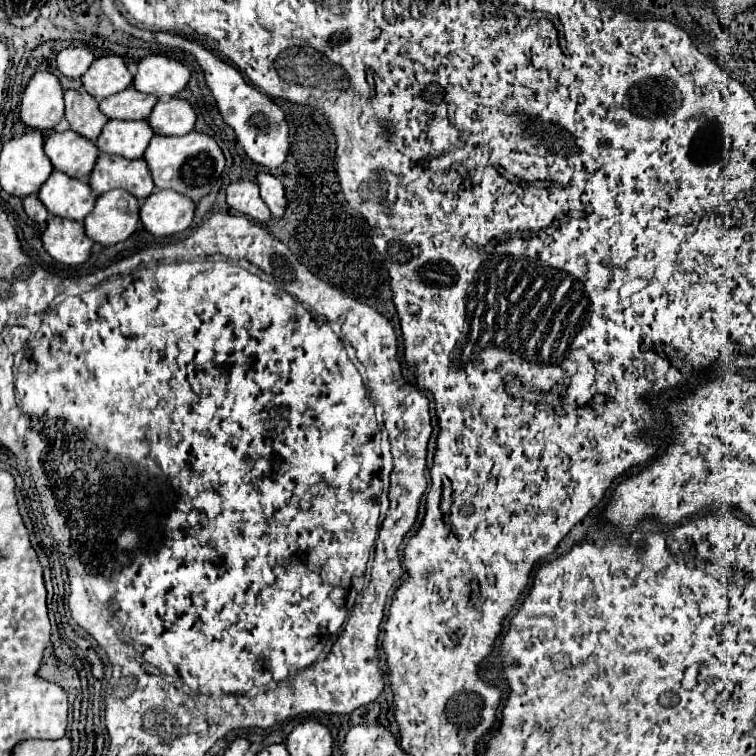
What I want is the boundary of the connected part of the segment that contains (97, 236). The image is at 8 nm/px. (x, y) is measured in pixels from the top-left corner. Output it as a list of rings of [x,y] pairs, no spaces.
[[[110,190],[98,196],[94,210],[84,218],[86,236],[100,244],[112,246],[130,238],[138,226],[138,200],[126,190]]]

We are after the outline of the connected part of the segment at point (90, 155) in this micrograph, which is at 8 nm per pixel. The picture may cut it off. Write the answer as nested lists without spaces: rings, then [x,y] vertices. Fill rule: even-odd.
[[[72,130],[52,134],[44,142],[44,152],[50,158],[54,170],[60,170],[78,180],[90,178],[90,172],[98,158],[96,144]]]

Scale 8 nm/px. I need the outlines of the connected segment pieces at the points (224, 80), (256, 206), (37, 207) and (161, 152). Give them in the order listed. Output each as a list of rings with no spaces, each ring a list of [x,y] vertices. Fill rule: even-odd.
[[[174,36],[174,48],[190,52],[200,68],[204,70],[206,84],[216,100],[216,106],[224,118],[224,122],[236,132],[238,142],[242,144],[244,152],[248,158],[264,168],[276,168],[286,160],[290,140],[288,140],[288,124],[284,120],[284,112],[280,106],[276,106],[266,94],[260,94],[254,86],[244,82],[244,76],[228,62],[222,58],[214,56],[210,50],[204,48],[201,44],[186,40],[182,36]]]
[[[248,180],[232,182],[226,188],[226,200],[234,210],[246,216],[252,216],[258,222],[266,222],[270,218],[270,210],[264,204],[264,200],[260,200],[258,186],[254,182],[248,182]]]
[[[36,194],[24,198],[24,212],[28,214],[28,218],[32,218],[36,224],[44,224],[48,220],[48,210],[44,208],[44,204],[38,200]]]
[[[198,132],[184,136],[154,136],[144,152],[144,160],[158,190],[174,188],[178,194],[190,198],[192,202],[200,202],[204,196],[208,196],[226,164],[218,144],[210,136]]]

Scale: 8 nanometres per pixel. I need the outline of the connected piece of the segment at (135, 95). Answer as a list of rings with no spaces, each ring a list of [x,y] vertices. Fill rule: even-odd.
[[[126,88],[100,102],[100,112],[110,120],[146,120],[156,104],[156,96],[140,94],[134,88]]]

